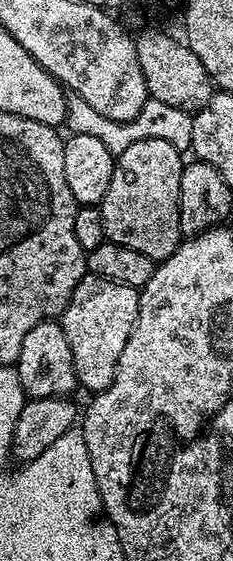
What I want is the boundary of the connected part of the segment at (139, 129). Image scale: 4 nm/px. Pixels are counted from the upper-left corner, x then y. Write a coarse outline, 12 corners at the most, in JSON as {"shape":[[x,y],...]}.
{"shape":[[66,96],[71,134],[99,138],[115,156],[150,139],[189,150],[193,116],[149,98],[132,121],[101,116]]}

